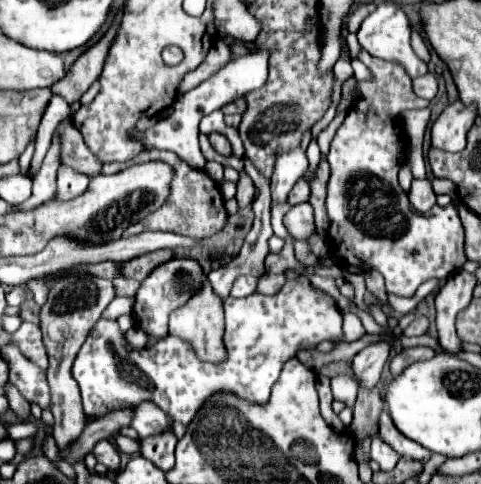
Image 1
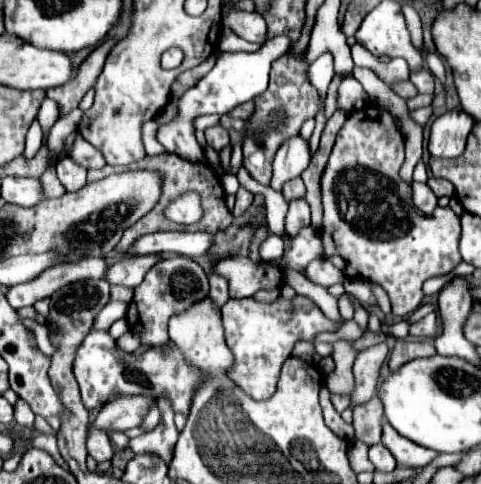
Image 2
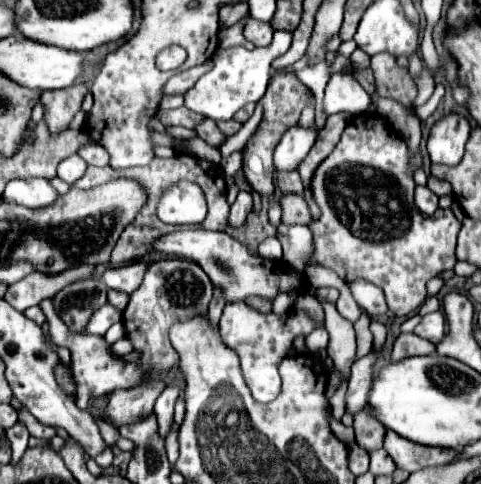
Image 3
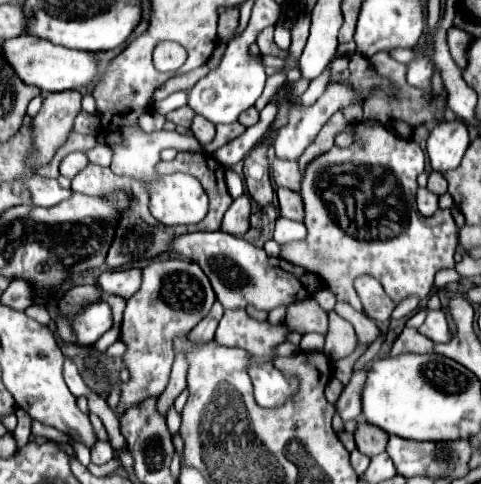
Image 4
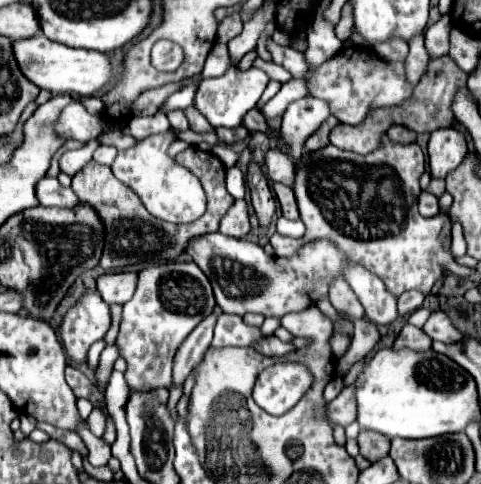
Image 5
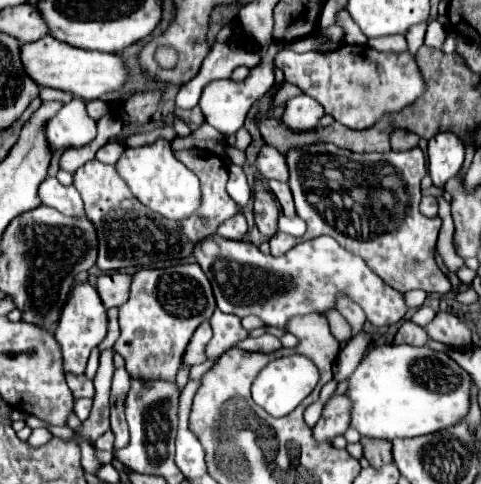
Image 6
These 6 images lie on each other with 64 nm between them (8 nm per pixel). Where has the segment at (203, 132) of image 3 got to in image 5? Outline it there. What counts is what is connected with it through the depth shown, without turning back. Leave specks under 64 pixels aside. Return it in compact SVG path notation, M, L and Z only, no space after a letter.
M194 106L186 108L184 114L186 114L188 122L190 122L190 130L194 130L194 132L198 132L198 134L202 134L202 132L210 132L210 130L212 130L212 126L208 124L208 120L204 120L204 116L202 116Z

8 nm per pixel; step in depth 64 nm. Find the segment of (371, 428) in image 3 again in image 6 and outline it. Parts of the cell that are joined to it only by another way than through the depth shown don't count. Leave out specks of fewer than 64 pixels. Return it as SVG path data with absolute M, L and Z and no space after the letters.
M360 440L364 446L364 458L370 462L372 468L382 468L384 464L392 462L392 444L384 440Z

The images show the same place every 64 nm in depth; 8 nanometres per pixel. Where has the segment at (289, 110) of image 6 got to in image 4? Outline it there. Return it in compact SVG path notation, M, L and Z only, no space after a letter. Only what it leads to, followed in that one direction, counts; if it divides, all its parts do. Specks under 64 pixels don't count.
M340 86L340 90L326 90L312 106L304 106L302 102L296 102L288 114L288 124L282 126L278 130L278 136L276 136L276 142L274 142L274 148L276 148L276 156L284 156L286 160L298 160L302 156L302 152L306 150L306 146L316 138L316 134L320 132L320 128L328 122L328 118L348 106L348 104L356 104L356 100L360 100L352 90Z

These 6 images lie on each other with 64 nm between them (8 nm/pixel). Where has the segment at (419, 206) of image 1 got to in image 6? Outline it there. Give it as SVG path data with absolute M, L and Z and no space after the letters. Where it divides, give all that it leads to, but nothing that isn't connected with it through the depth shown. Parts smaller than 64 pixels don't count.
M424 196L422 198L422 202L420 202L420 212L424 214L424 216L438 216L438 202L436 202L436 198L434 196Z

